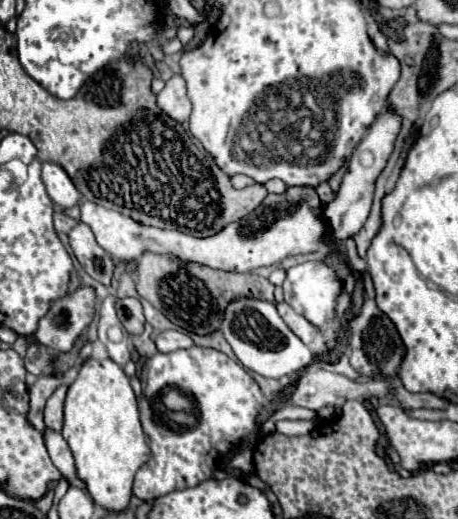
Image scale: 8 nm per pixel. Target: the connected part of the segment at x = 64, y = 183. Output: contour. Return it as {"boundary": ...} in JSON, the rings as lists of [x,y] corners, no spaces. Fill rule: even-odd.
{"boundary":[[[43,163],[41,179],[43,179],[43,185],[45,185],[45,189],[47,189],[47,193],[55,205],[59,205],[63,209],[77,205],[81,193],[75,189],[71,179],[67,177],[67,173],[59,165]]]}

